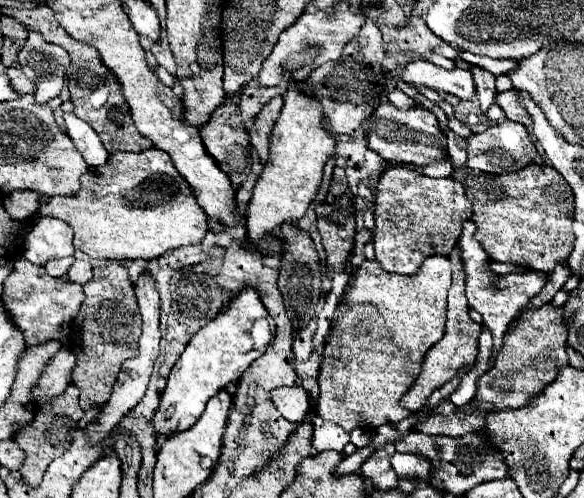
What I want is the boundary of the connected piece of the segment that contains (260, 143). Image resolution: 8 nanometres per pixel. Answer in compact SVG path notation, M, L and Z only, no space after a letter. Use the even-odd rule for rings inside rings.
M275 96L269 104L263 106L263 110L257 114L255 118L255 124L249 132L251 136L251 144L257 152L257 158L259 160L267 160L269 156L269 136L271 136L271 130L273 130L273 124L277 122L277 116L283 108L283 96Z

